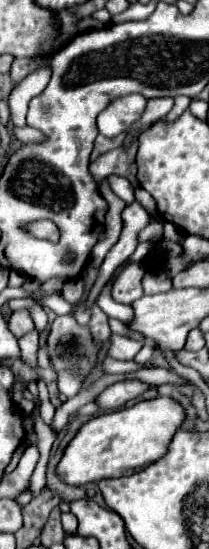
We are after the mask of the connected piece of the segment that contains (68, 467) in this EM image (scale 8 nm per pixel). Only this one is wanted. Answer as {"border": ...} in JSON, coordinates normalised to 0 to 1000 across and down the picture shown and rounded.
{"border":[[[813,723],[670,730],[641,741],[593,741],[440,760],[316,811],[268,851],[268,865],[316,883],[421,883],[670,858],[689,847],[718,847],[737,836],[785,829],[785,818],[804,814],[823,789],[861,781],[871,763],[880,745]]]}

